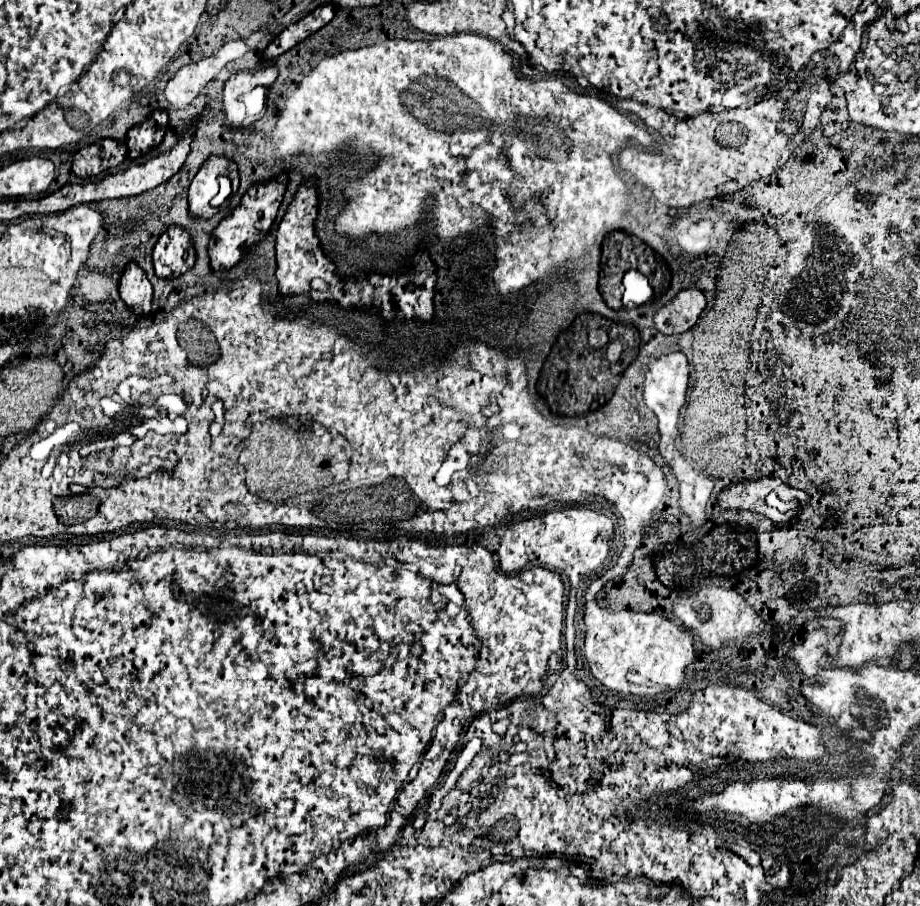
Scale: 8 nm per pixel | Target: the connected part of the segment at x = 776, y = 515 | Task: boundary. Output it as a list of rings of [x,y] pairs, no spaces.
[[[756,478],[756,480],[742,480],[740,484],[728,486],[718,494],[718,504],[724,508],[736,508],[736,510],[752,510],[758,514],[768,516],[774,524],[782,526],[788,524],[794,512],[778,512],[776,508],[770,508],[766,504],[766,496],[770,492],[778,492],[782,500],[798,500],[800,504],[808,502],[808,496],[802,490],[790,488],[782,480],[776,478]]]

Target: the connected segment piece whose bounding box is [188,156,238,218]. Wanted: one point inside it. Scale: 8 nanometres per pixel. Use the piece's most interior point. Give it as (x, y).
(204, 187)

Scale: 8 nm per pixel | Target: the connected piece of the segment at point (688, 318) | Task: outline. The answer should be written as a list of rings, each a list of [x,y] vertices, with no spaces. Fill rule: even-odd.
[[[696,286],[680,290],[666,306],[654,314],[654,328],[666,336],[688,332],[696,324],[704,306],[706,298]]]

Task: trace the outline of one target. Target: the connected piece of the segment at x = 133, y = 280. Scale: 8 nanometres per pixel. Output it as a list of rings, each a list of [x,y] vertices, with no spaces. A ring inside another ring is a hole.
[[[128,262],[122,276],[120,276],[120,298],[126,302],[126,306],[144,316],[152,312],[152,284],[146,278],[146,272],[136,264]]]

